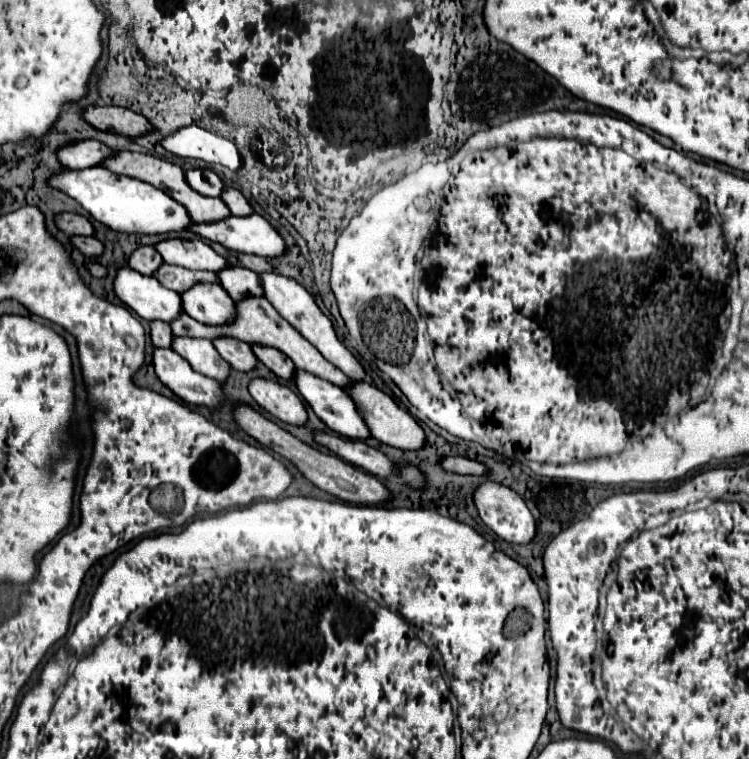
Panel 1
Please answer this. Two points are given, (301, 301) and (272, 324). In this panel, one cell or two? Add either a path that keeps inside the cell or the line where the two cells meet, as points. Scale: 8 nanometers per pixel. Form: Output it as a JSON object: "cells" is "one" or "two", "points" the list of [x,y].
{"cells":"two","points":[[264,297],[275,307],[278,315],[281,315],[282,319],[287,320],[293,326],[294,331],[297,331],[298,335],[302,336]]}

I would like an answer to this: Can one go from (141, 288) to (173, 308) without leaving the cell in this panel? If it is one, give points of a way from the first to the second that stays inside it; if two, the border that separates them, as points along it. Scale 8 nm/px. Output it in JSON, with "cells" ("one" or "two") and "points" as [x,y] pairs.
{"cells":"one","points":[[158,296]]}

